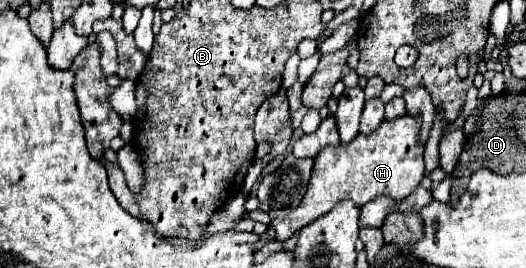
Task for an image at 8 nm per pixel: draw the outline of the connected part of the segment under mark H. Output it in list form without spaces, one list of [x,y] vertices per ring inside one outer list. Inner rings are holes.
[[[403,115],[401,119],[383,121],[373,133],[357,135],[351,143],[339,143],[337,147],[323,147],[315,157],[311,181],[301,205],[283,219],[273,219],[275,239],[285,241],[301,227],[309,225],[317,217],[329,213],[337,201],[351,199],[359,207],[377,195],[389,195],[397,201],[405,199],[423,179],[425,147],[419,143],[419,115]]]

